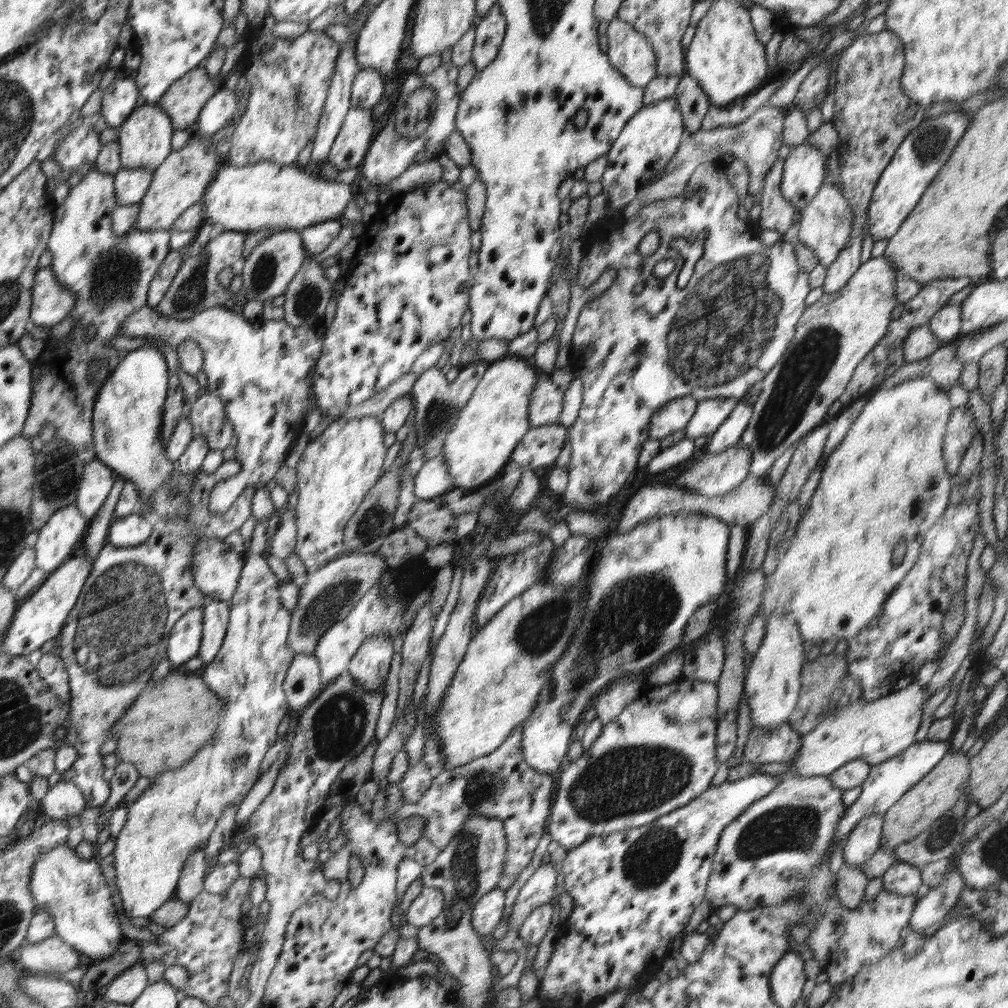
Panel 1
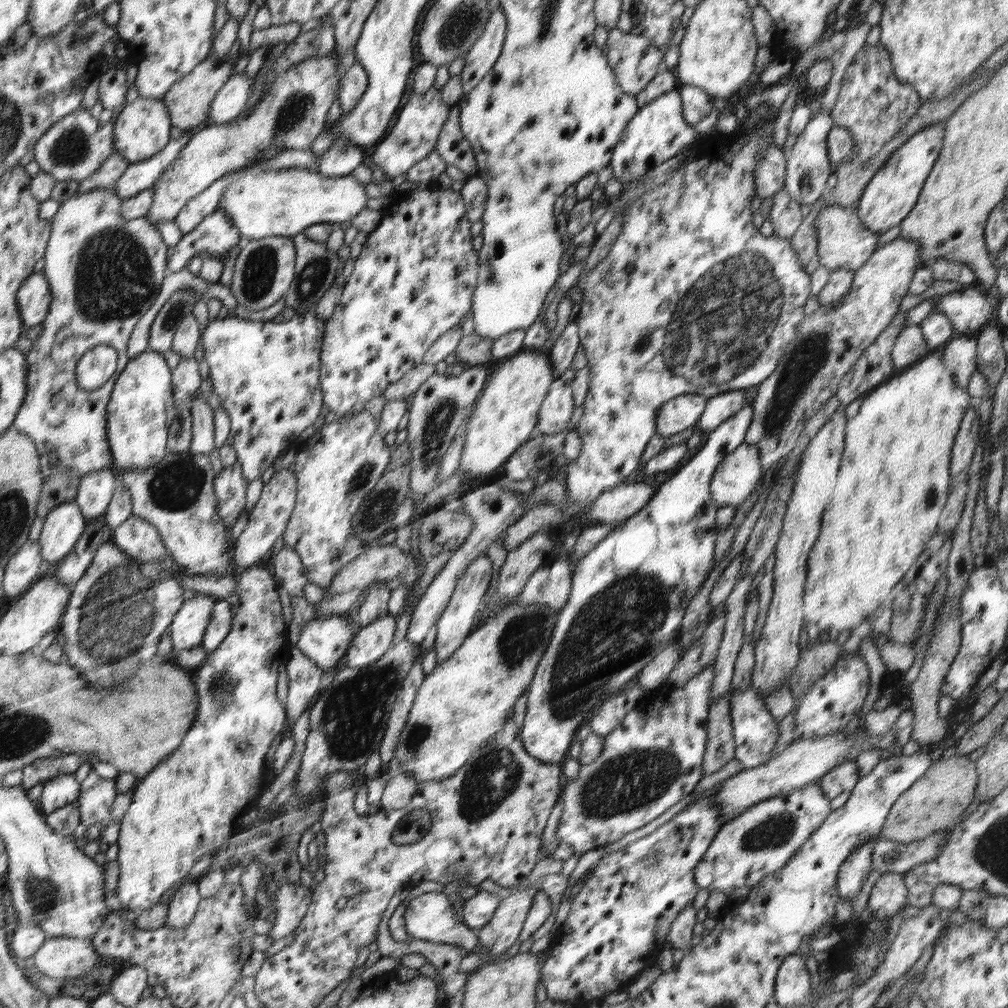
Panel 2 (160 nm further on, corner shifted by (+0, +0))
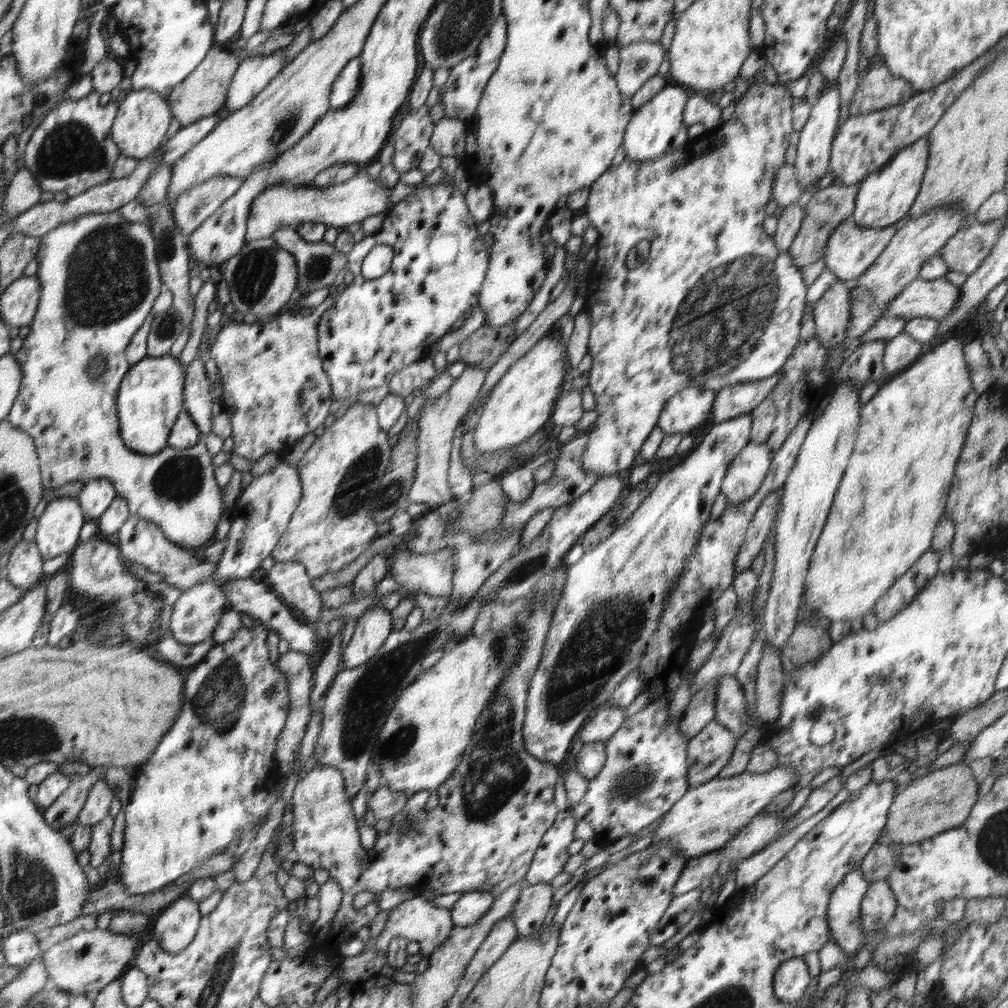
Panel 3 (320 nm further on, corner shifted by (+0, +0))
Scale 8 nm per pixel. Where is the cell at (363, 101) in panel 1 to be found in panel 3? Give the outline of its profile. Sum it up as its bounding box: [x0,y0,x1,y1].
[331,56,362,110]

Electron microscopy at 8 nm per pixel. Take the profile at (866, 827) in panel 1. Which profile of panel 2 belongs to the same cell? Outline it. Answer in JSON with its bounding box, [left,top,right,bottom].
[837,839,878,900]

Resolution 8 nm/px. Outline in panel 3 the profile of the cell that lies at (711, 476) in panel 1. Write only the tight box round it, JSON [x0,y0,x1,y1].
[721,443,771,505]

